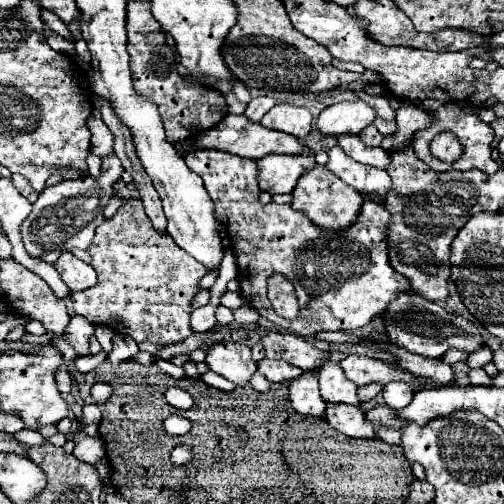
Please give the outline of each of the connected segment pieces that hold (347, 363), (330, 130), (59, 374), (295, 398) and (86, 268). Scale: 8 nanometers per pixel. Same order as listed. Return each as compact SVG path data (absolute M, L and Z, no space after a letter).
M347 355L341 363L341 369L349 381L355 381L355 385L369 385L369 383L381 383L387 385L391 381L405 381L407 385L425 385L425 379L415 379L411 373L407 373L401 367L391 367L387 361L365 357L365 355Z
M341 101L321 111L317 127L323 135L337 137L337 135L357 135L361 129L373 123L377 117L375 109L365 101Z
M61 363L55 371L55 381L57 381L57 389L59 393L69 393L71 391L71 377L69 377L69 371L67 371L67 365Z
M315 373L307 375L307 377L301 375L295 381L291 381L289 401L297 413L309 415L309 417L323 417L323 413L327 409L327 403L319 395Z
M69 251L63 253L57 263L55 263L55 269L59 271L61 279L65 281L65 285L71 289L71 291L83 291L83 289L89 289L91 285L95 285L97 281L97 273L91 265L87 265L85 261L77 259L75 255L71 255Z

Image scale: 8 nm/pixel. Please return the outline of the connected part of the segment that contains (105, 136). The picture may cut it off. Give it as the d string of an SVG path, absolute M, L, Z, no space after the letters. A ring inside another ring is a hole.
M99 111L91 113L87 127L91 131L91 153L95 153L99 157L113 153L113 135L111 135L109 127L105 125L105 121L101 119Z

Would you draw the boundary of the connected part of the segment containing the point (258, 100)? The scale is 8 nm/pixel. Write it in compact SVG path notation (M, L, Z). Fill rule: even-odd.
M255 97L255 99L249 101L247 111L245 111L245 117L251 119L251 121L255 121L255 123L259 123L259 121L263 119L263 115L265 115L273 105L275 105L275 99L271 99L271 97Z

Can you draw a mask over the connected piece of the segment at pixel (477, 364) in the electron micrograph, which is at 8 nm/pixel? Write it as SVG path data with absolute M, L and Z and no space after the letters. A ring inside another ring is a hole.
M488 346L468 355L467 364L471 369L482 368L488 362L492 361L492 349Z

